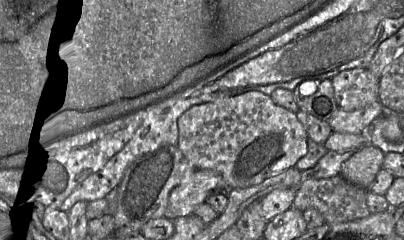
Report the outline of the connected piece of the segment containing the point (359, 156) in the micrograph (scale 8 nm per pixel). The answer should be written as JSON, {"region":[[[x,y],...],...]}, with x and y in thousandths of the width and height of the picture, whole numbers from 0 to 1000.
{"region":[[[903,600],[847,679],[842,729],[869,767],[913,796],[913,779],[946,700],[950,646],[941,617]]]}

